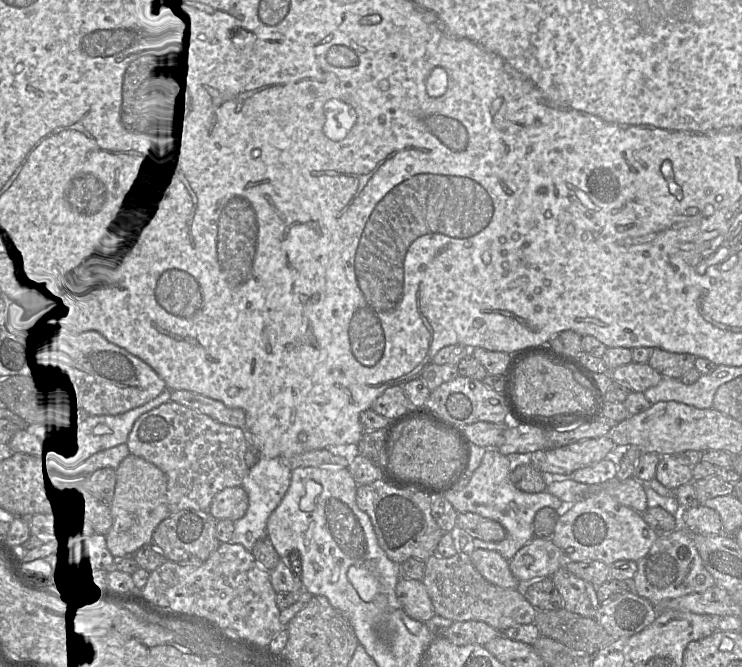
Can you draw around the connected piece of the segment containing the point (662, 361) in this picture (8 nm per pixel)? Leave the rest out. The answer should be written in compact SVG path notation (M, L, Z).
M653 348L648 364L664 377L681 378L690 369L695 368L696 356L689 353L677 353Z

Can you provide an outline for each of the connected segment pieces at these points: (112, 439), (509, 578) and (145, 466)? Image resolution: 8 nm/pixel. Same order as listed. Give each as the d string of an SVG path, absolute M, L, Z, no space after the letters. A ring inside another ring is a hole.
M167 388L160 394L160 397L154 398L149 402L132 410L129 410L128 412L125 412L123 414L103 415L93 413L85 420L76 421L76 428L71 443L63 449L56 449L45 444L35 434L35 429L21 430L24 430L24 435L37 447L42 457L50 459L51 461L54 461L62 467L72 467L76 463L82 463L82 461L86 460L100 450L109 449L120 444L125 444L135 422L148 411L166 402L169 402L171 391L172 390Z
M475 549L469 555L476 570L490 583L505 589L517 589L518 579L509 568L509 561L496 551Z
M129 454L116 468L116 487L111 502L112 524L107 532L112 552L117 558L134 553L143 545L152 543L152 535L156 527L170 514L167 499L166 475L154 464L145 459Z

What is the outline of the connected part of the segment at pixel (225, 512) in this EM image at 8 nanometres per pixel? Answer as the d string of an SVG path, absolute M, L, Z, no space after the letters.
M242 486L227 487L214 496L208 512L217 520L236 521L245 515L248 504L248 494Z

